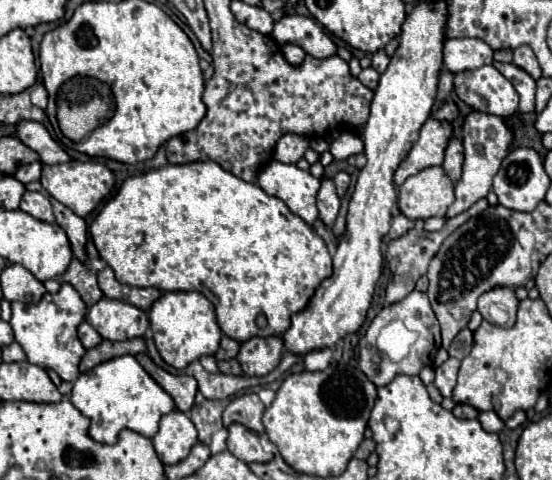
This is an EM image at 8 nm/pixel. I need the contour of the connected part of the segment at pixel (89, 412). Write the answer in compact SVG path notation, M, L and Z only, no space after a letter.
M128 354L112 358L110 362L102 362L94 366L94 370L80 374L80 378L74 382L70 402L86 418L90 418L88 434L102 444L116 444L118 434L124 428L140 436L154 438L160 418L176 410L172 396L150 378L150 374L138 364L134 356Z

